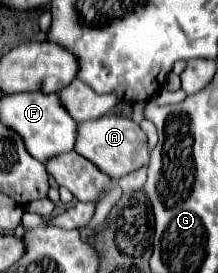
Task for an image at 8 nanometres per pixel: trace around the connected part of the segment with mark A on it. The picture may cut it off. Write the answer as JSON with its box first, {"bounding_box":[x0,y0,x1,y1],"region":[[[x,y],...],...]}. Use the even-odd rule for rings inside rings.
{"bounding_box":[74,115,150,179],"region":[[[104,115],[94,121],[78,123],[74,151],[92,161],[102,173],[110,175],[112,179],[120,179],[122,175],[140,169],[150,159],[146,149],[146,135],[142,133],[142,129],[132,119],[120,115]]]}

